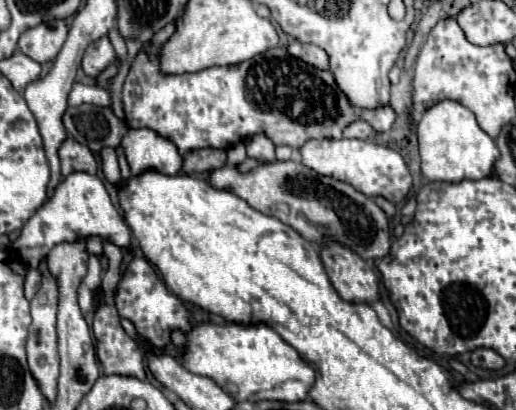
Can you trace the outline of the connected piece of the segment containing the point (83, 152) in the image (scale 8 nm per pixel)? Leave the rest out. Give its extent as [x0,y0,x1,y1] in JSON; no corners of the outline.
[59,137,97,175]

